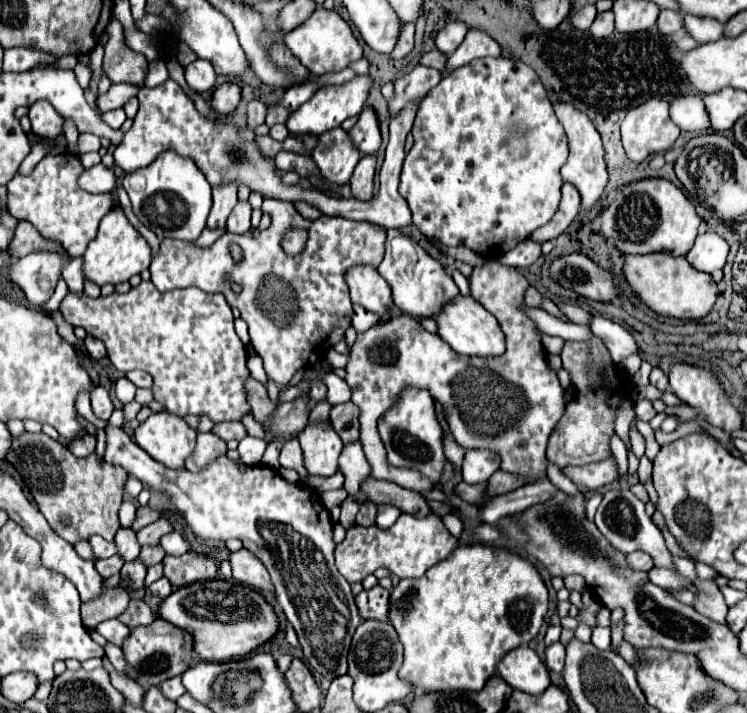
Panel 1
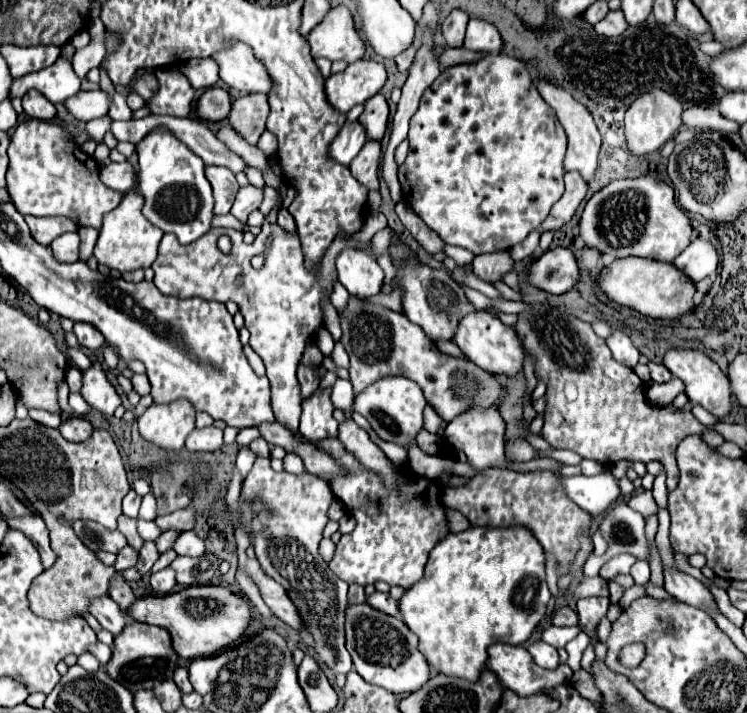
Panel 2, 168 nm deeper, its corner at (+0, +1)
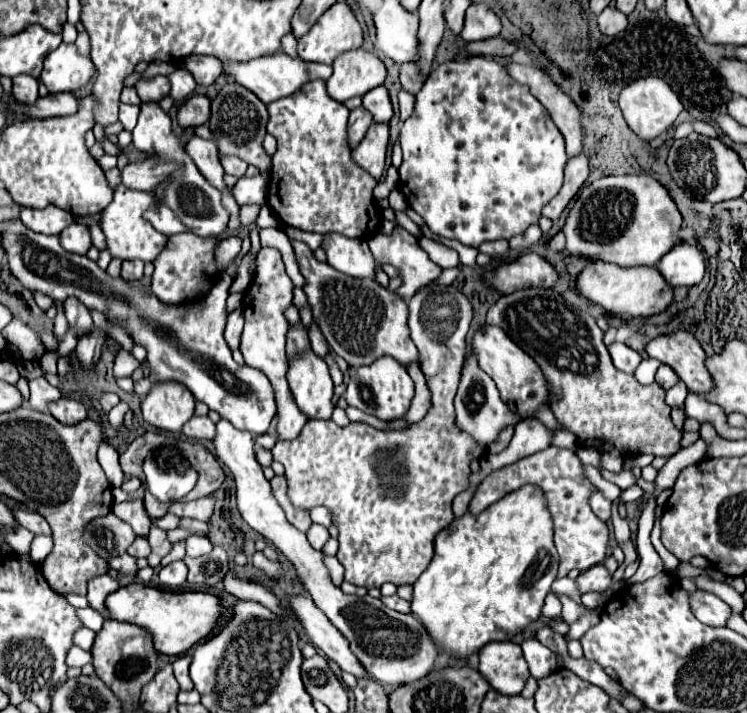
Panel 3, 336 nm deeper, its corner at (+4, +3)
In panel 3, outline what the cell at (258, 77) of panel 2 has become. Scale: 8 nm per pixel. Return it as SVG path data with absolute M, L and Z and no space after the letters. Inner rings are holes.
M279 52L279 54L273 54L273 56L263 56L263 58L249 60L249 62L223 62L223 74L229 76L233 82L251 90L263 104L269 104L277 98L293 94L299 86L303 86L305 82L309 82L313 78L327 80L331 76L331 66L329 64L295 60L295 58L287 56L285 52Z

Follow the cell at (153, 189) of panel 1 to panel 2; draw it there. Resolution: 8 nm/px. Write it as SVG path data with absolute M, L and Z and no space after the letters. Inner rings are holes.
M165 126L153 128L139 144L139 194L145 198L143 214L145 218L161 228L163 232L171 232L177 236L181 244L191 244L211 230L213 220L213 192L211 184L205 178L203 160L191 152L181 140L173 136Z

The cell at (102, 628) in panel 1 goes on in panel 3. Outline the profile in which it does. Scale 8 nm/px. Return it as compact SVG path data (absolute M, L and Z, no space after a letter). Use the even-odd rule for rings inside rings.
M103 574L103 576L97 576L89 582L89 590L87 590L87 600L89 600L89 606L99 612L105 620L111 620L107 608L105 608L105 598L115 592L119 588L119 582L113 580L109 574Z

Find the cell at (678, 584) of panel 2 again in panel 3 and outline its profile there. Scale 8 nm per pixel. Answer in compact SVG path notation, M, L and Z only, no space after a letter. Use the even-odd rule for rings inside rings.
M699 588L689 592L689 606L697 620L709 626L725 626L727 618L731 616L731 608L721 598L717 598L713 592Z

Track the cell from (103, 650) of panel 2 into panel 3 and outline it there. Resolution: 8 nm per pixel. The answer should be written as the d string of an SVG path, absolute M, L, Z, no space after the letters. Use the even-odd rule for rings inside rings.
M81 628L79 634L75 634L75 644L83 650L91 650L93 648L93 640L95 640L96 633L89 628Z

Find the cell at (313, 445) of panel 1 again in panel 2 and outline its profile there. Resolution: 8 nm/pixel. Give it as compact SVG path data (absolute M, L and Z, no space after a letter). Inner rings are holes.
M331 388L315 390L303 400L299 432L309 440L323 440L325 436L337 436L337 420L333 418Z

